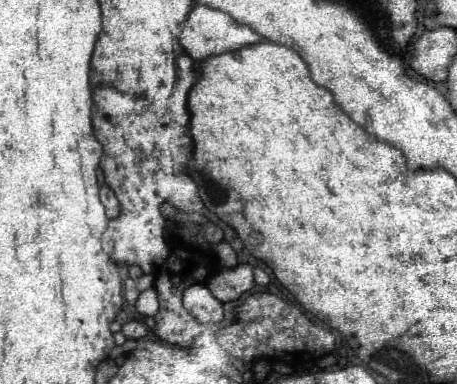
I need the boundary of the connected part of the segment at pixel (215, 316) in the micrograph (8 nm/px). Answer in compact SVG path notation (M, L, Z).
M200 283L184 289L184 307L200 323L220 323L224 317L222 303L212 295L206 285Z

